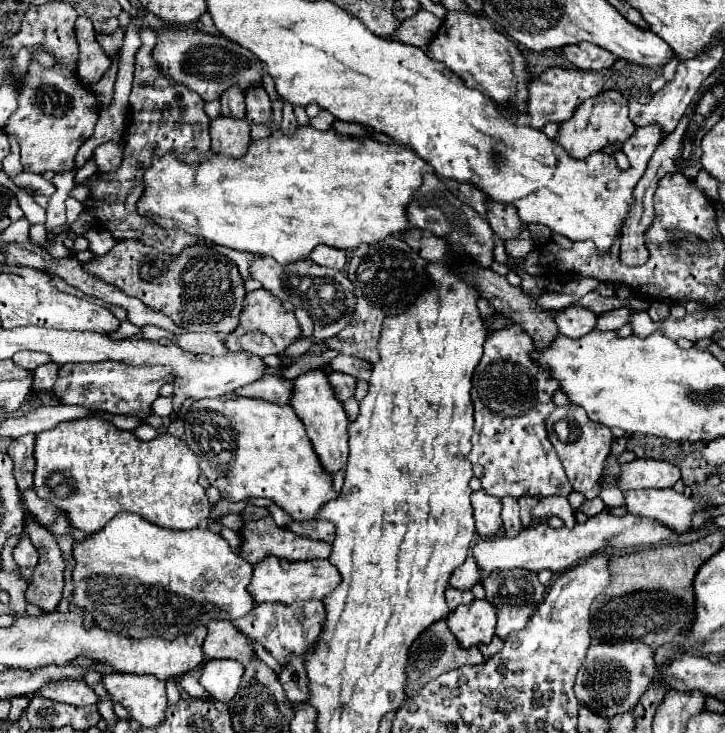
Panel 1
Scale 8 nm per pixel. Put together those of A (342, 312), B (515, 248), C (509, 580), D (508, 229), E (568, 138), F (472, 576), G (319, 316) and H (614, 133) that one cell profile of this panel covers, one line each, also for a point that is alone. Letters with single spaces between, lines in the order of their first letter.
A G
B
C
D
E H
F

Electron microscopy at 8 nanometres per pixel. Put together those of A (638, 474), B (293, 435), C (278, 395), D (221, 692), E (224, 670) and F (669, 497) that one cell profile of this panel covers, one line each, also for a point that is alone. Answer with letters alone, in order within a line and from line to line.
A
B
C
D E
F

